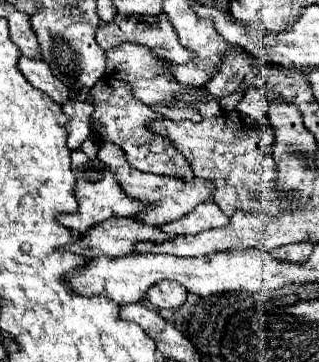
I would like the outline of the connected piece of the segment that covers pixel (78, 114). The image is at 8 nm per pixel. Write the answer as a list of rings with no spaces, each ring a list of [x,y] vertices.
[[[77,97],[71,99],[71,103],[65,103],[63,107],[63,113],[69,115],[69,121],[67,121],[67,133],[69,133],[69,139],[67,139],[67,147],[71,151],[79,149],[81,143],[89,137],[91,129],[89,129],[89,119],[93,115],[93,103],[91,101],[79,101]]]

